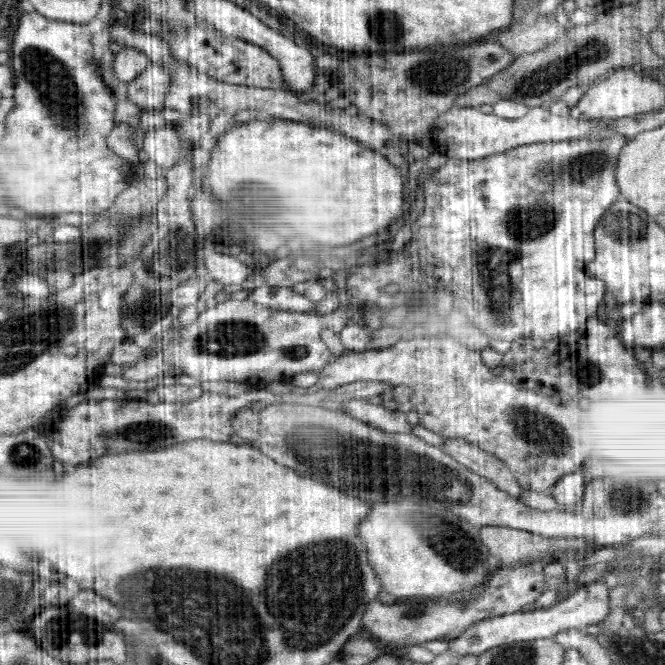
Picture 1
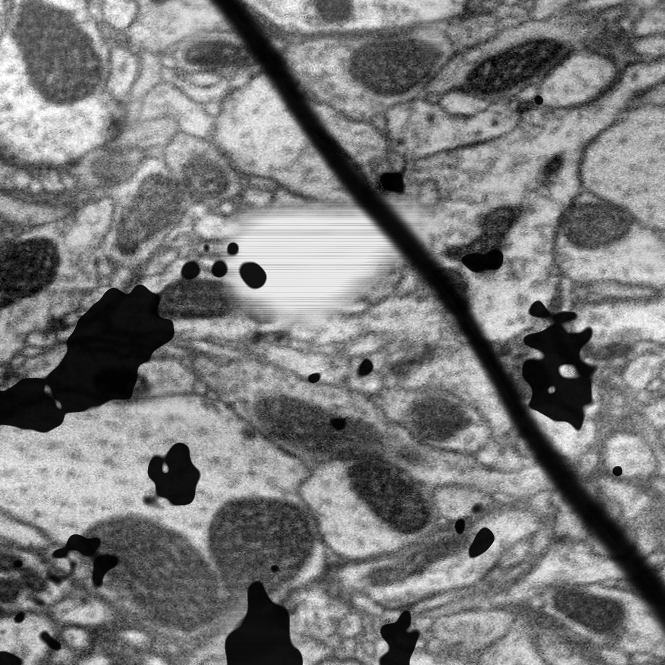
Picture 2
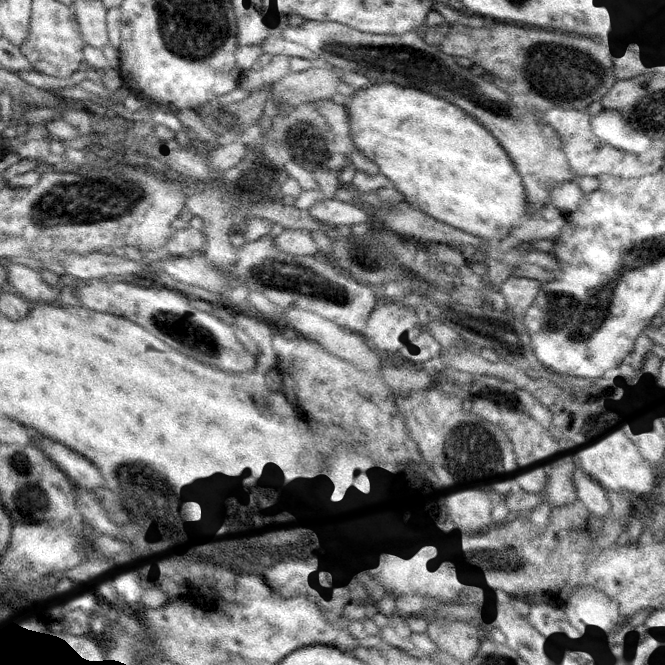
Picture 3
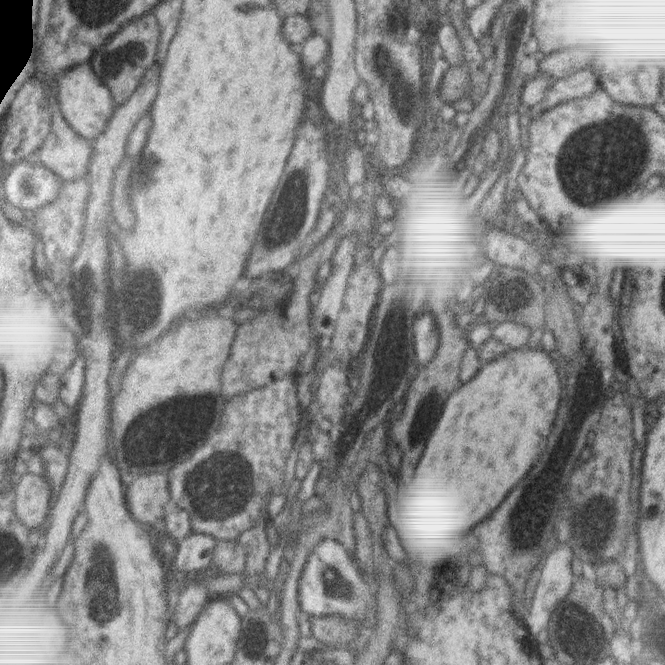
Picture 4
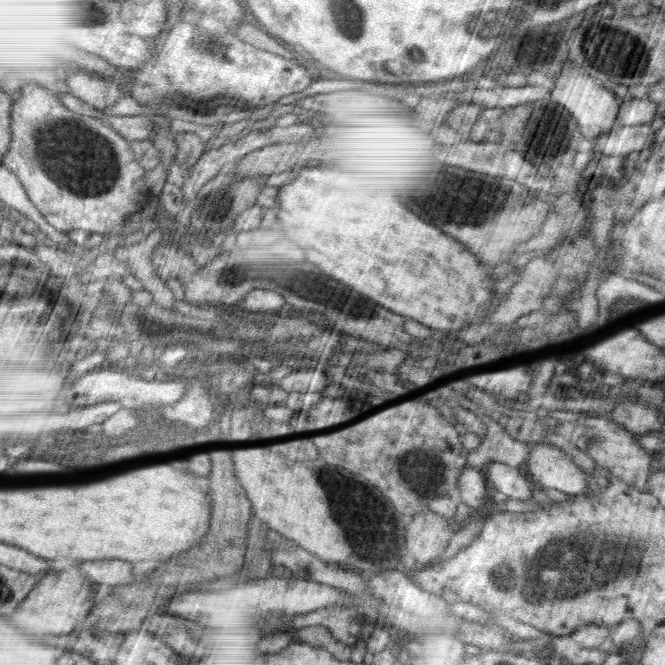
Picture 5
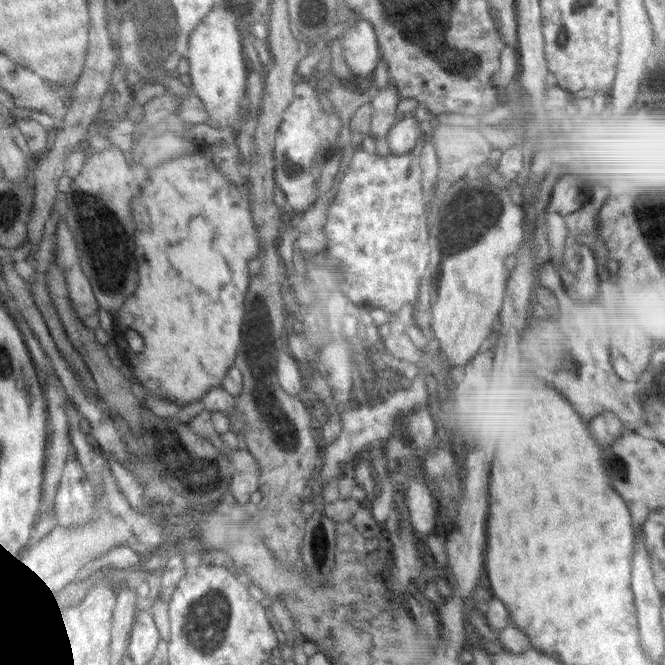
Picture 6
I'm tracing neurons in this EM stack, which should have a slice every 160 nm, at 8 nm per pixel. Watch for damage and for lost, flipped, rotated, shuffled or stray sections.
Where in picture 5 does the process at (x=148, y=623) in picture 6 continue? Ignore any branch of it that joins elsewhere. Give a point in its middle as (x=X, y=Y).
(x=97, y=93)

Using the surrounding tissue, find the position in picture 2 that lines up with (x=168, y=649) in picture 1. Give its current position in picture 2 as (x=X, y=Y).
(x=116, y=605)

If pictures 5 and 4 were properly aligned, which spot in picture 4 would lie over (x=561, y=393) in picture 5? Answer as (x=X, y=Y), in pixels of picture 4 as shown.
(x=287, y=643)

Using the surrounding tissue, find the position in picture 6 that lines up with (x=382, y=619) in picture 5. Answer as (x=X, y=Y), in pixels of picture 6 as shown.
(x=555, y=158)

